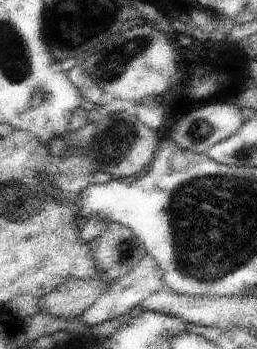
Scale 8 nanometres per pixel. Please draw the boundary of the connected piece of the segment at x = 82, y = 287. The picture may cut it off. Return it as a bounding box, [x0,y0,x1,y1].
[40,278,109,321]

